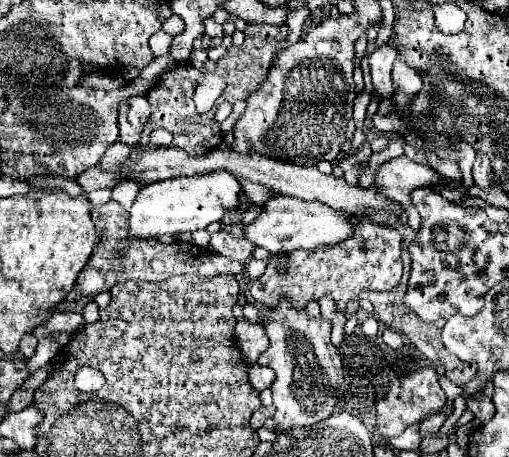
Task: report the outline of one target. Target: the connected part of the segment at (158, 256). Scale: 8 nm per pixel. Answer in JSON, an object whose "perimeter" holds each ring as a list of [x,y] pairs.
{"perimeter":[[[107,202],[103,206],[93,208],[93,222],[95,228],[101,236],[101,242],[95,246],[91,260],[87,262],[87,266],[83,268],[83,272],[79,274],[71,296],[69,298],[93,298],[99,292],[111,290],[113,284],[119,282],[127,282],[127,280],[149,280],[149,282],[161,282],[161,280],[169,280],[171,276],[179,276],[179,274],[193,274],[199,278],[213,278],[213,276],[221,276],[221,274],[237,275],[243,272],[245,264],[230,260],[227,257],[213,254],[209,250],[203,250],[195,244],[189,242],[171,242],[171,244],[163,244],[157,238],[135,238],[131,234],[127,234],[127,210],[123,206],[119,206],[117,202]]]}

